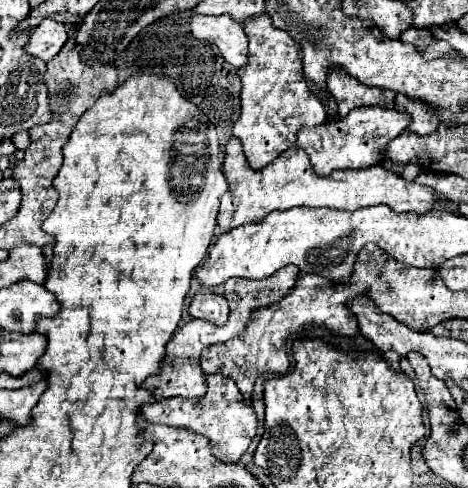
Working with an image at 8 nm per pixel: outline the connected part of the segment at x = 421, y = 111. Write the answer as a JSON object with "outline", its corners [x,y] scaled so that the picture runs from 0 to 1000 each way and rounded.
{"outline":[[[848,193],[848,201],[844,201],[844,225],[865,230],[865,234],[878,238],[878,254],[874,254],[870,266],[887,270],[895,279],[921,275],[938,258],[934,242],[925,238],[925,225],[917,217],[908,217],[900,205],[882,205],[878,213],[870,213],[870,197]]]}

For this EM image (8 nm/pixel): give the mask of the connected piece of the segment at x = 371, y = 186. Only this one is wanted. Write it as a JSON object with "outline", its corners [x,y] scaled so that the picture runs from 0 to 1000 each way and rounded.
{"outline":[[[489,283],[485,291],[485,320],[476,332],[476,357],[485,365],[489,389],[472,406],[464,463],[481,475],[528,455],[553,455],[579,430],[618,430],[630,422],[656,426],[712,426],[712,430],[767,430],[780,422],[823,418],[844,434],[917,434],[938,418],[938,402],[925,385],[900,381],[891,373],[870,373],[865,365],[848,361],[844,352],[818,340],[793,340],[780,348],[737,348],[712,352],[703,361],[677,361],[665,344],[660,320],[639,303],[613,303],[592,328],[575,332],[558,348],[532,344],[524,332],[515,291],[506,283]]]}

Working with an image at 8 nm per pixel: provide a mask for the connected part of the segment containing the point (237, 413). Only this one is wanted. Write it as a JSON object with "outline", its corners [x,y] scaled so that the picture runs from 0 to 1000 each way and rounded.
{"outline":[[[447,766],[442,770],[442,807],[421,820],[400,816],[353,816],[331,820],[323,828],[301,832],[301,852],[323,869],[353,869],[353,873],[378,873],[378,877],[404,877],[421,889],[434,889],[447,898],[451,914],[459,922],[464,943],[472,947],[506,947],[524,922],[532,918],[545,881],[549,881],[549,857],[536,832],[519,828],[519,816],[511,807],[506,787],[489,779],[476,766]]]}

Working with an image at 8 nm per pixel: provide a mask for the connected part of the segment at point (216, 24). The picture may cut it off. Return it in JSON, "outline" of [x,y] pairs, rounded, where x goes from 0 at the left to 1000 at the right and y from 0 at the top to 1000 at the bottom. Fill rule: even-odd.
{"outline":[[[429,33],[408,37],[408,70],[429,82],[447,82],[468,98],[476,119],[515,139],[528,131],[528,74],[511,45],[494,33]]]}

